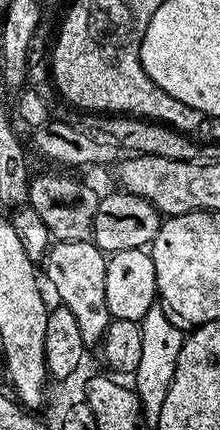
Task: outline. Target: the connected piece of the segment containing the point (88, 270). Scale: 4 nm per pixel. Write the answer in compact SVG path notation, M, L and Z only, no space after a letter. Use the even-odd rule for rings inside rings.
M88 240L79 243L58 241L50 244L49 253L43 262L44 280L53 284L57 301L75 315L83 343L87 347L100 346L111 320L107 307L106 260L106 254L102 253L101 248L93 244L92 240Z

